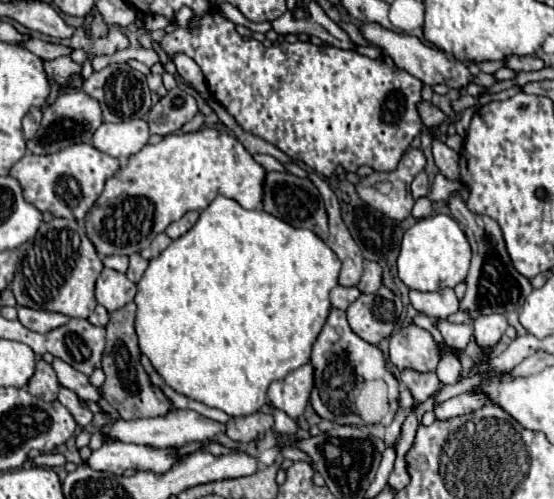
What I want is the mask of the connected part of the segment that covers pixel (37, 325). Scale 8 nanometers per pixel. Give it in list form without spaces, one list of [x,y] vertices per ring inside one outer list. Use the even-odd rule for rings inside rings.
[[[19,306],[19,322],[33,330],[33,332],[49,332],[49,330],[55,330],[63,324],[69,322],[69,318],[65,314],[57,314],[57,312],[47,312],[47,310],[33,310],[33,308],[25,308],[25,306]]]

